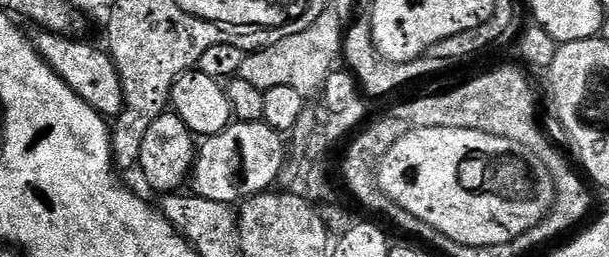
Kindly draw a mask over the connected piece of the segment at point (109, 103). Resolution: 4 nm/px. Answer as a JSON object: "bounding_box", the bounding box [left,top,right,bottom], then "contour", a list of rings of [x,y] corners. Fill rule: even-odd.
{"bounding_box":[33,31,125,119],"contour":[[[46,31],[38,35],[40,37],[35,37],[33,41],[36,51],[45,59],[45,63],[49,63],[49,67],[57,76],[65,79],[65,83],[69,83],[73,92],[81,95],[85,103],[89,103],[89,107],[96,109],[104,119],[114,119],[123,112],[125,98],[121,91],[121,79],[117,67],[111,62],[110,53],[102,48],[94,49],[93,46],[86,45],[83,41],[75,41],[79,39],[71,35]]]}

